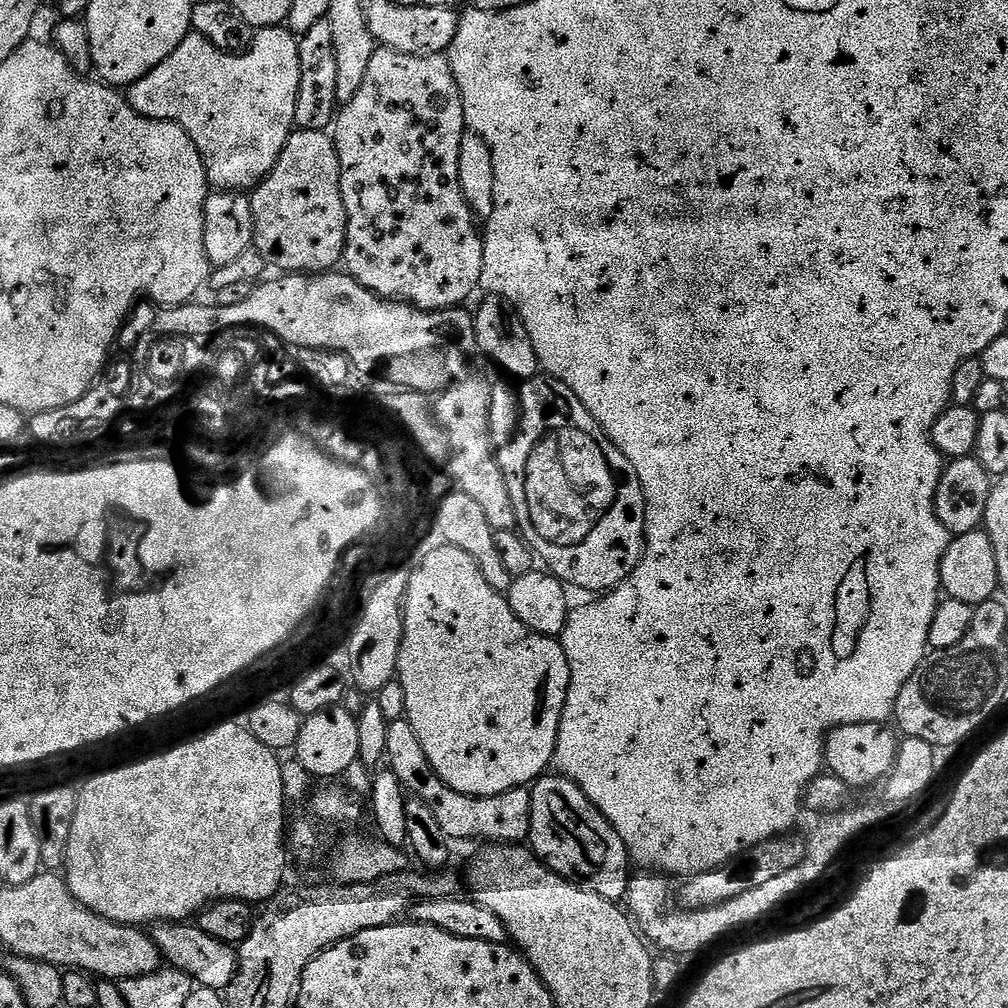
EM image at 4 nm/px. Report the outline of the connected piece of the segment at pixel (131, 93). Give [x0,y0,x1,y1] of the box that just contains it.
[126,26,302,194]

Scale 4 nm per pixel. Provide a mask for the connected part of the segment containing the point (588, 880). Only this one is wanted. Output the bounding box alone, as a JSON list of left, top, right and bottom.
[531,774,630,901]

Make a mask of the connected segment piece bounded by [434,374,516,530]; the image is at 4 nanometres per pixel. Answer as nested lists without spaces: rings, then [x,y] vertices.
[[[468,374],[444,389],[435,400],[435,421],[444,432],[448,444],[446,472],[451,483],[478,502],[493,530],[515,529],[514,506],[510,502],[510,492],[506,490],[506,480],[496,461],[496,449],[492,446],[488,430],[488,406],[492,401],[490,384]]]

